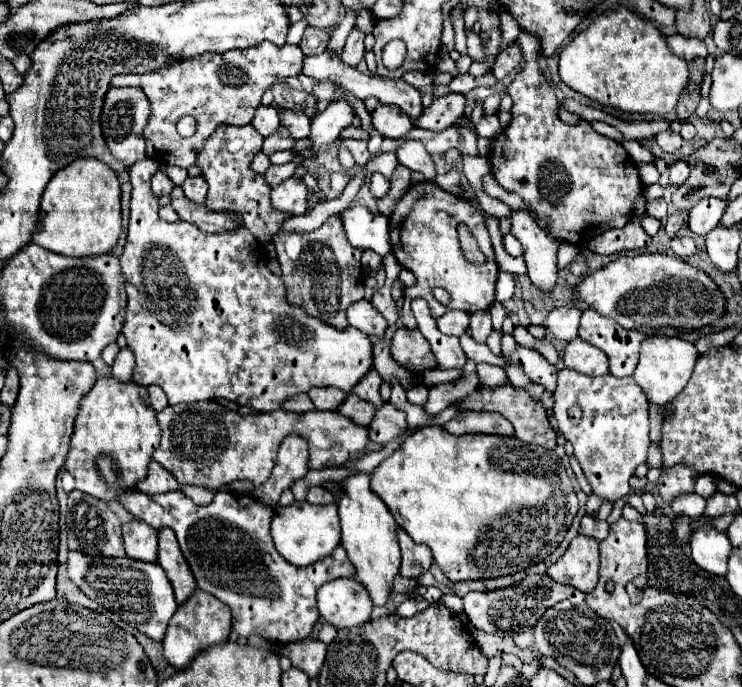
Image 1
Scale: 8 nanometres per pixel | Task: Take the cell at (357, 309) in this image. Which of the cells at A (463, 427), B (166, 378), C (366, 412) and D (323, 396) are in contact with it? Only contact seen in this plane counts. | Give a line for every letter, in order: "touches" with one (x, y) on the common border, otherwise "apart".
A: apart
B: touches (359, 330)
C: apart
D: apart

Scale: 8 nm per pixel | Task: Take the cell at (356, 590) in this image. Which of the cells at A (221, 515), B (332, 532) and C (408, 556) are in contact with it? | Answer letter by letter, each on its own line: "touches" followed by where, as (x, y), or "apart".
A: touches (325, 583)
B: apart
C: apart

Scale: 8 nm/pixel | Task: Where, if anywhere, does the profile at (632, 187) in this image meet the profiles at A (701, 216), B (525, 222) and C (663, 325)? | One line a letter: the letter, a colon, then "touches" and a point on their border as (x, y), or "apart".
A: apart
B: touches (551, 236)
C: apart

